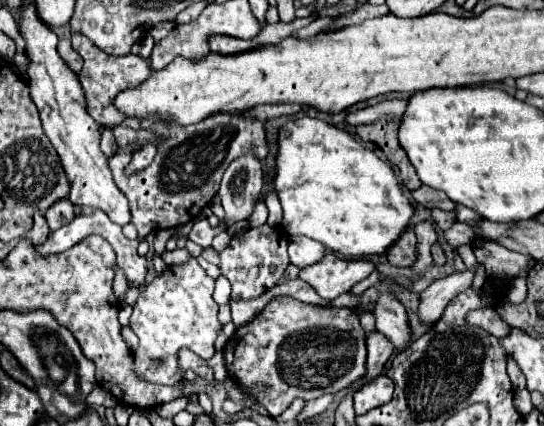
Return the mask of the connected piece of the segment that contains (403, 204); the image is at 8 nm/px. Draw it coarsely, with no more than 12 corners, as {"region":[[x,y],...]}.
{"region":[[280,127],[288,235],[382,255],[410,225],[392,167],[350,133]]}

